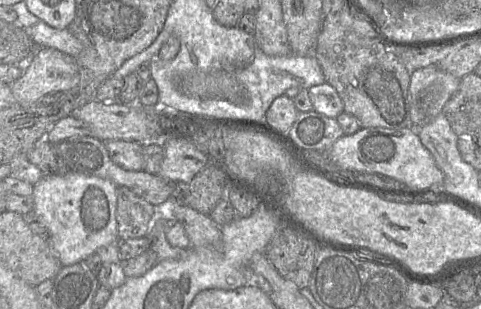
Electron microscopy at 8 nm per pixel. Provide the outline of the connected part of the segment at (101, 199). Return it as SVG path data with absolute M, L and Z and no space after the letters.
M76 171L43 175L33 185L33 211L47 229L48 244L62 266L82 263L99 248L118 241L117 187L111 180Z

